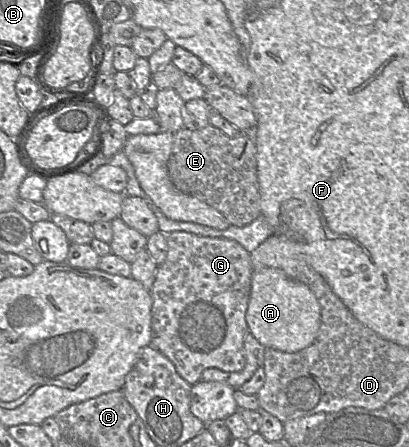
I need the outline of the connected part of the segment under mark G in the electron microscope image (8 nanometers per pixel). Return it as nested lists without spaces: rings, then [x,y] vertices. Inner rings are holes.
[[[174,231],[164,235],[166,235],[168,244],[166,260],[163,264],[158,266],[154,283],[150,289],[152,296],[152,339],[150,345],[164,354],[174,364],[177,373],[190,385],[200,381],[202,372],[208,368],[217,368],[225,372],[241,371],[246,363],[244,338],[249,332],[246,322],[246,311],[249,304],[251,282],[254,272],[251,263],[251,254],[238,242],[225,238],[203,237],[184,231]]]

